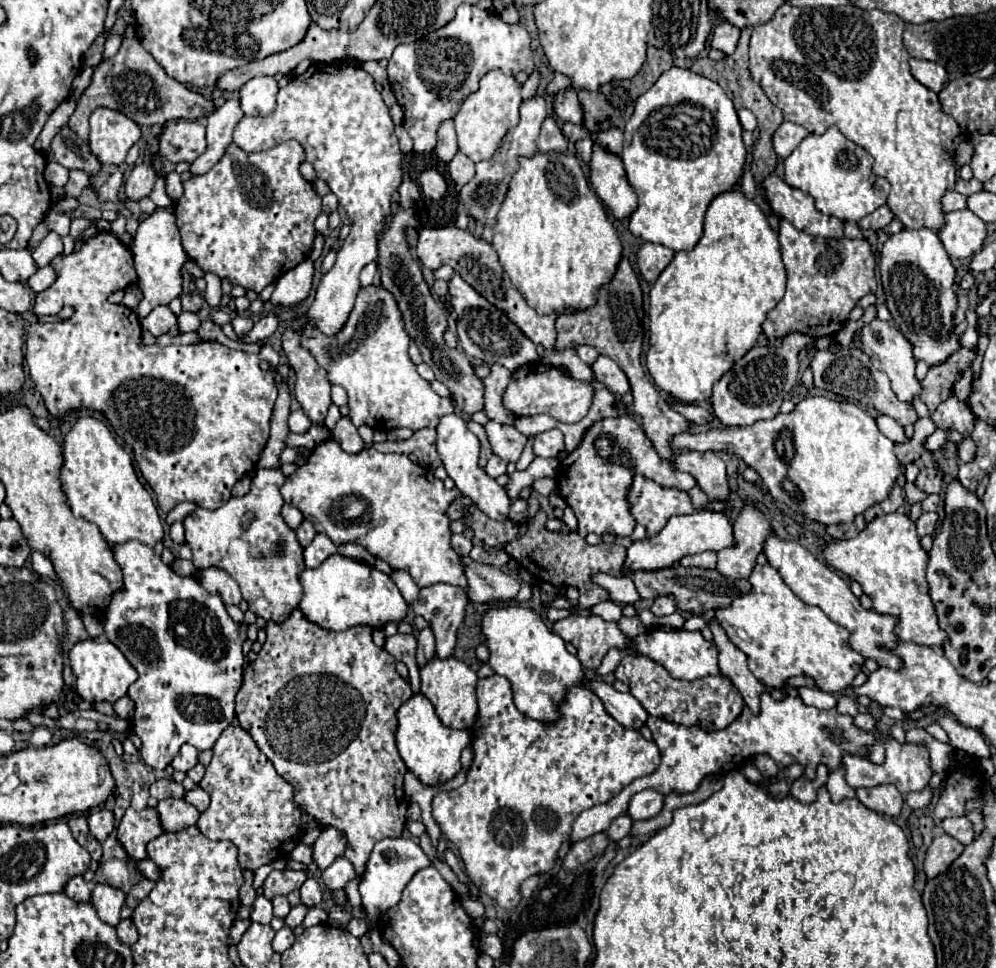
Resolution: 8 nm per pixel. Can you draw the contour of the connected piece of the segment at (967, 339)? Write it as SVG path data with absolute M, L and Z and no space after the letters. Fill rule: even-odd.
M974 312L968 314L968 328L966 332L960 336L960 344L964 348L976 348L978 346L978 332L976 332L976 322L978 322L978 316Z

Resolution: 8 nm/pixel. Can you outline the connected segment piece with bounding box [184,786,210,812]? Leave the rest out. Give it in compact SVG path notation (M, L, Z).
M198 786L198 788L194 788L194 790L188 790L188 792L184 794L184 800L190 802L190 804L194 804L200 812L204 812L204 808L208 808L210 796L208 796L206 790L202 790L202 788Z

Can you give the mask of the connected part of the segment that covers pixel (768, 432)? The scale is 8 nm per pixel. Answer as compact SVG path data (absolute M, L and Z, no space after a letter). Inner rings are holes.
M808 396L790 414L778 414L772 420L760 420L752 426L676 434L670 440L670 448L678 454L710 450L742 458L762 476L764 488L776 502L824 526L852 522L870 506L886 500L900 476L894 442L878 430L876 420L858 404L824 396ZM786 482L792 482L800 498L794 498L786 490Z

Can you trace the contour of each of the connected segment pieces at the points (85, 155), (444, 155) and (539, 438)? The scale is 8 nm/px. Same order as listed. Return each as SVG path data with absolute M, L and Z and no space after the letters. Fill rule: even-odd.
M68 124L62 126L60 132L52 138L52 146L46 152L46 158L64 164L68 170L86 170L90 176L100 170L100 162L90 152L88 144L84 144Z
M444 120L444 124L438 130L438 144L436 144L436 154L442 162L450 162L458 152L456 144L456 132L452 120Z
M554 428L534 436L534 454L544 458L556 458L564 450L564 434Z

